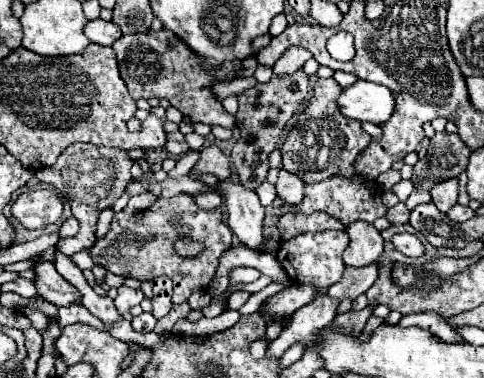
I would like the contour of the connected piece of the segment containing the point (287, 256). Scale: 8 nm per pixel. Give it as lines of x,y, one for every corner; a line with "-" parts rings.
322,231
322,233
304,233
290,241
284,241
278,251
278,261
286,269
292,283
312,285
320,291
326,291
330,285
340,281
344,273
342,251
348,245
348,235
344,231

